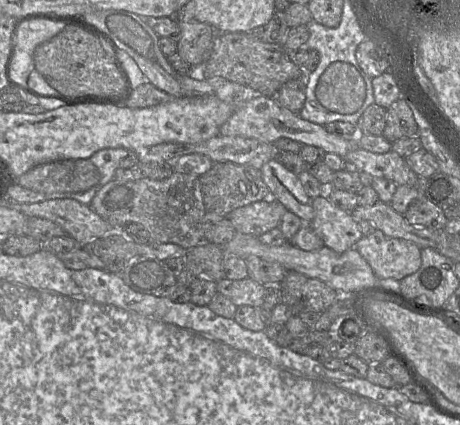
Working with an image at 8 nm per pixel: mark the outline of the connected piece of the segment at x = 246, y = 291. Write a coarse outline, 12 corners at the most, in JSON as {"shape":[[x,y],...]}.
{"shape":[[251,278],[216,283],[217,292],[237,307],[259,308],[265,287]]}

